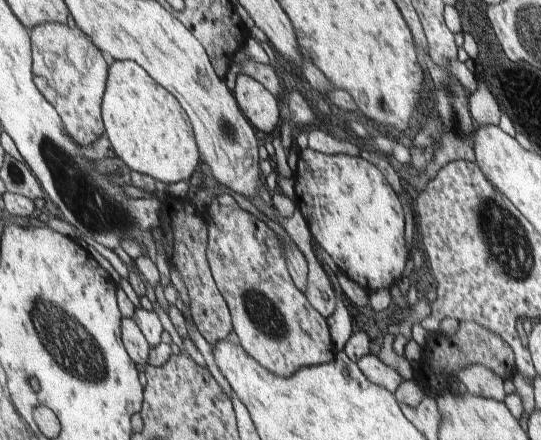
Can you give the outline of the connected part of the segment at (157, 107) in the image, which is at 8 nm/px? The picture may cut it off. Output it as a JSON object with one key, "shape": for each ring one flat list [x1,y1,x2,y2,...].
{"shape":[[111,60,103,119,116,156,130,168,168,184,190,180,201,164,194,125,179,98,136,61]]}

